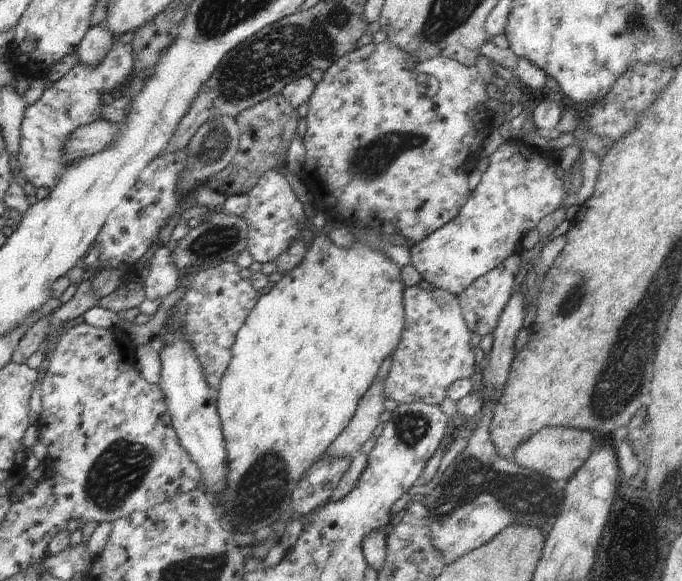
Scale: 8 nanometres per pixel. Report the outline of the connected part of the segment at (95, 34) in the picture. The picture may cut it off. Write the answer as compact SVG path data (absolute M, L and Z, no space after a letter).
M105 21L90 27L82 42L77 45L76 54L79 63L86 64L86 66L100 64L114 46L112 38L114 38L114 35L108 30Z

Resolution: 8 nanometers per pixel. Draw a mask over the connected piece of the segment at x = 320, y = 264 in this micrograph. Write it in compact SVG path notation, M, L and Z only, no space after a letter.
M321 235L314 237L308 254L292 272L288 272L278 282L269 285L270 288L258 297L256 306L250 311L246 322L237 332L230 364L222 375L217 389L217 411L224 435L224 448L226 448L228 463L226 490L224 490L224 498L219 508L221 509L221 523L228 532L233 533L234 530L238 530L238 532L254 532L255 534L262 527L278 522L290 510L292 491L296 488L296 484L302 480L308 468L321 459L328 450L328 446L344 432L344 428L352 420L360 399L376 380L378 368L382 366L384 359L396 350L402 330L404 330L403 296L407 283L402 279L400 273L401 267L387 254L380 254L372 250L362 241L357 240L356 244L350 248L340 248L332 244L326 235Z

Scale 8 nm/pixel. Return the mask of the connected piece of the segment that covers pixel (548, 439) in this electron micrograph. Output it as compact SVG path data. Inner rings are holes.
M544 428L530 436L514 450L514 462L530 471L536 471L558 482L568 482L574 472L590 458L594 448L594 434L577 428Z

